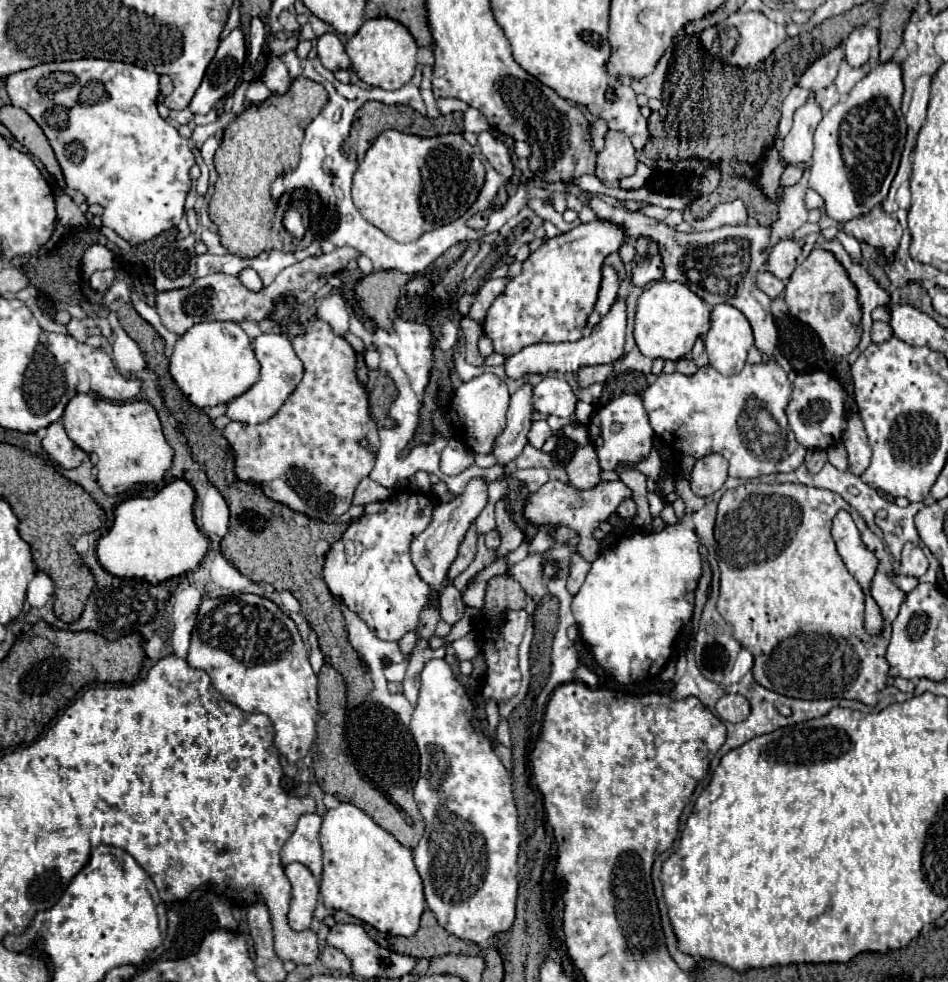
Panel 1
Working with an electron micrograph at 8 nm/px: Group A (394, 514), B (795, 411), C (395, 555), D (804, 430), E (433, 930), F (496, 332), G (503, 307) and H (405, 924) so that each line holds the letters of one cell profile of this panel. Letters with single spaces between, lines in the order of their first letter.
A C
B D
E
F G
H

